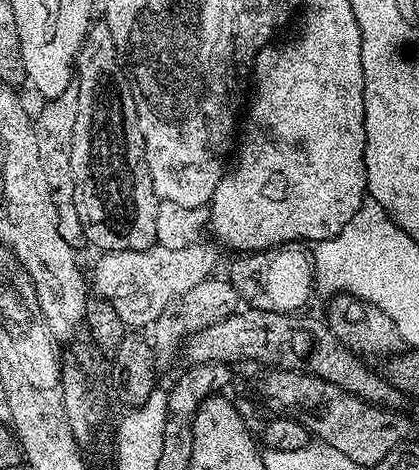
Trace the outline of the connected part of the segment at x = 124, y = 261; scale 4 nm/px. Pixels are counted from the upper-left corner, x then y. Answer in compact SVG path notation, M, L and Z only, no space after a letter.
M205 242L183 246L183 250L167 250L154 246L147 250L123 250L98 255L97 265L91 272L91 288L98 297L111 306L123 318L130 329L143 330L152 326L163 310L167 310L177 296L190 290L218 270L216 247L208 248Z

